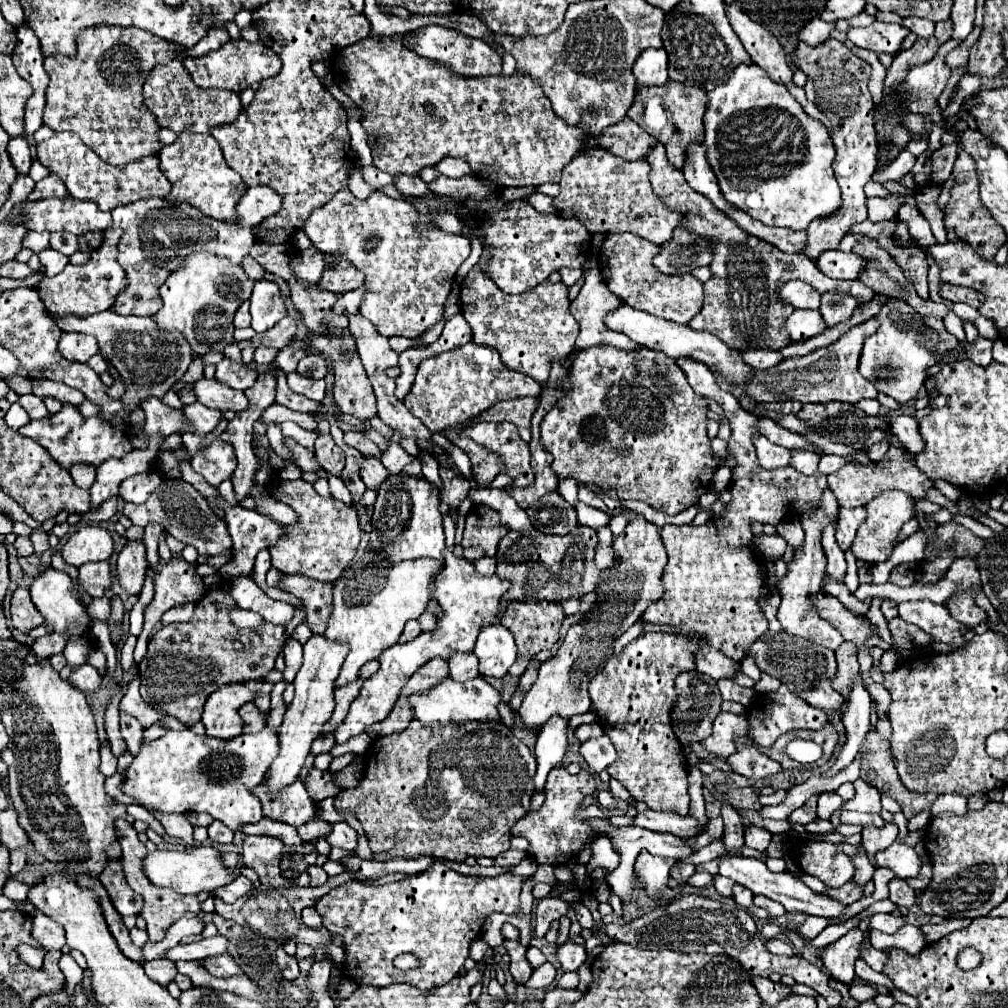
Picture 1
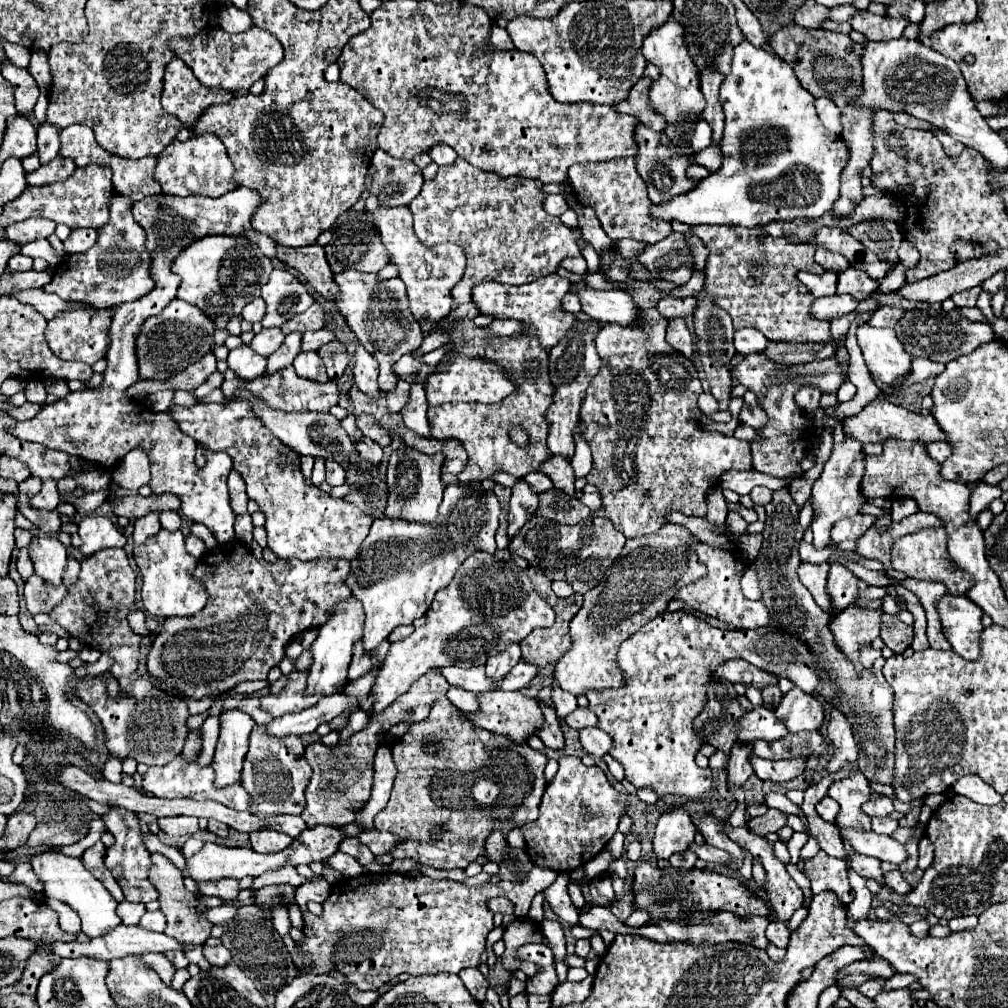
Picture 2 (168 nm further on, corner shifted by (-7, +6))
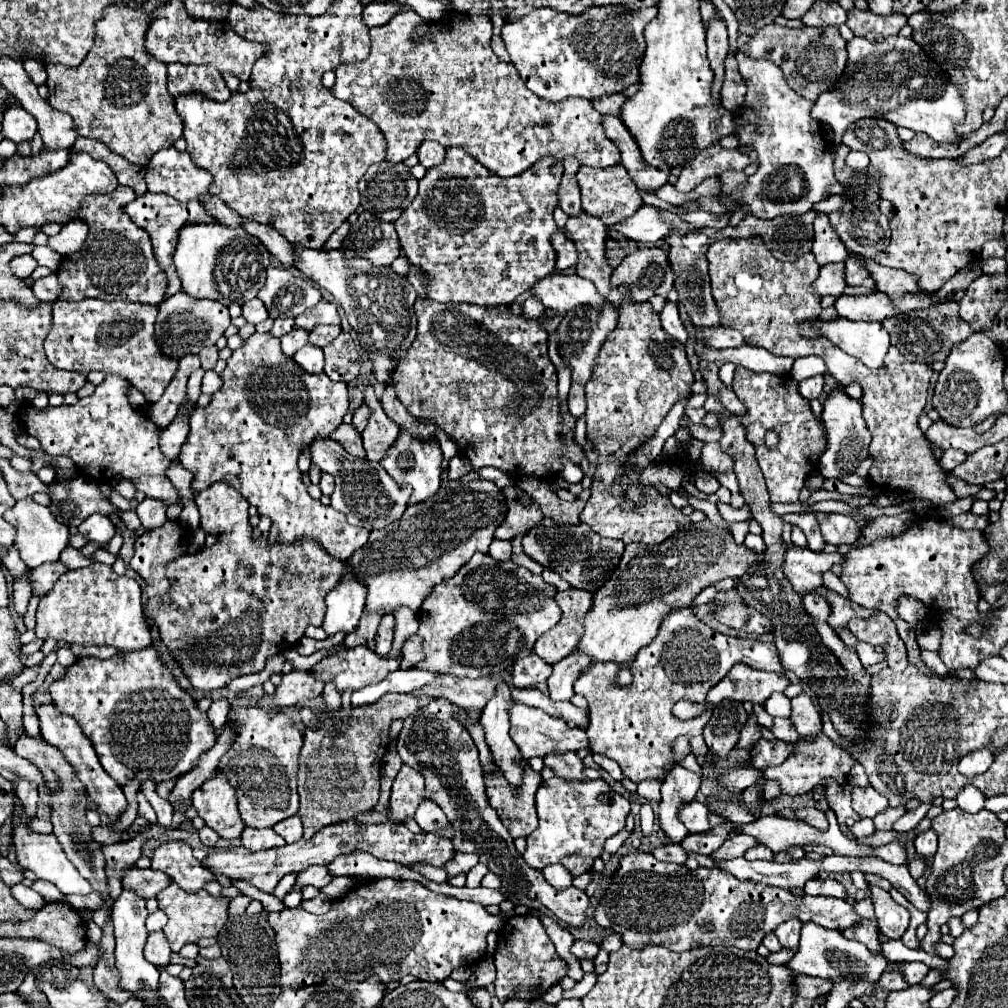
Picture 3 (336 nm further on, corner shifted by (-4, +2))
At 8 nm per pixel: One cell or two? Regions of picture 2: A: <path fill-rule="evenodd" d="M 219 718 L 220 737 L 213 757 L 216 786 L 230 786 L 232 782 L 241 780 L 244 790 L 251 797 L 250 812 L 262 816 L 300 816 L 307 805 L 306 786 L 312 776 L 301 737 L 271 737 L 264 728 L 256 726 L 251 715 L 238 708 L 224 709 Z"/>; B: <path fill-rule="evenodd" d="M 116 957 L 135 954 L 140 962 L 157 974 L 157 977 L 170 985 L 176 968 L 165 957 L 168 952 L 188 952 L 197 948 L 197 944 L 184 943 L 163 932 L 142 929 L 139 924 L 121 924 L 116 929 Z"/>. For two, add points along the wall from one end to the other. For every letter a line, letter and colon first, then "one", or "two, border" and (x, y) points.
A: two, border (255, 725), (248, 737), (248, 750), (242, 761), (241, 779)
B: two, border (135, 954), (146, 951), (156, 951), (164, 954)

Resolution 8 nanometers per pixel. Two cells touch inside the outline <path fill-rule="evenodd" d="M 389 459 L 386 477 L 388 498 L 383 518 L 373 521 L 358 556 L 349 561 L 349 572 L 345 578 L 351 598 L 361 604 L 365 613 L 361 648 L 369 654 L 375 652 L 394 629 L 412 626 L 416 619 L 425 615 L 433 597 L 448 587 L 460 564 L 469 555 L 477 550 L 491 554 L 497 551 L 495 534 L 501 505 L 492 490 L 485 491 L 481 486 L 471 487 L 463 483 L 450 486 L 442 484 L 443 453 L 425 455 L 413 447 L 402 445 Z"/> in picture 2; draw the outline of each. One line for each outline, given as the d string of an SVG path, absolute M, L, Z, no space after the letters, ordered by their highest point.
M402 445L389 459L386 477L388 498L383 518L404 520L409 524L435 525L439 520L439 506L445 491L440 479L441 468L445 463L444 454L425 455L413 447Z
M467 484L445 486L443 501L439 506L439 520L435 525L409 524L404 520L380 518L373 521L370 532L358 556L350 560L348 576L345 584L351 592L351 598L361 604L365 613L365 625L361 637L361 648L372 654L380 647L382 641L391 636L394 629L400 626L412 626L412 623L428 612L428 608L440 590L448 587L454 574L474 551L482 550L494 554L497 551L495 534L498 530L501 505L492 490L485 491L480 487Z

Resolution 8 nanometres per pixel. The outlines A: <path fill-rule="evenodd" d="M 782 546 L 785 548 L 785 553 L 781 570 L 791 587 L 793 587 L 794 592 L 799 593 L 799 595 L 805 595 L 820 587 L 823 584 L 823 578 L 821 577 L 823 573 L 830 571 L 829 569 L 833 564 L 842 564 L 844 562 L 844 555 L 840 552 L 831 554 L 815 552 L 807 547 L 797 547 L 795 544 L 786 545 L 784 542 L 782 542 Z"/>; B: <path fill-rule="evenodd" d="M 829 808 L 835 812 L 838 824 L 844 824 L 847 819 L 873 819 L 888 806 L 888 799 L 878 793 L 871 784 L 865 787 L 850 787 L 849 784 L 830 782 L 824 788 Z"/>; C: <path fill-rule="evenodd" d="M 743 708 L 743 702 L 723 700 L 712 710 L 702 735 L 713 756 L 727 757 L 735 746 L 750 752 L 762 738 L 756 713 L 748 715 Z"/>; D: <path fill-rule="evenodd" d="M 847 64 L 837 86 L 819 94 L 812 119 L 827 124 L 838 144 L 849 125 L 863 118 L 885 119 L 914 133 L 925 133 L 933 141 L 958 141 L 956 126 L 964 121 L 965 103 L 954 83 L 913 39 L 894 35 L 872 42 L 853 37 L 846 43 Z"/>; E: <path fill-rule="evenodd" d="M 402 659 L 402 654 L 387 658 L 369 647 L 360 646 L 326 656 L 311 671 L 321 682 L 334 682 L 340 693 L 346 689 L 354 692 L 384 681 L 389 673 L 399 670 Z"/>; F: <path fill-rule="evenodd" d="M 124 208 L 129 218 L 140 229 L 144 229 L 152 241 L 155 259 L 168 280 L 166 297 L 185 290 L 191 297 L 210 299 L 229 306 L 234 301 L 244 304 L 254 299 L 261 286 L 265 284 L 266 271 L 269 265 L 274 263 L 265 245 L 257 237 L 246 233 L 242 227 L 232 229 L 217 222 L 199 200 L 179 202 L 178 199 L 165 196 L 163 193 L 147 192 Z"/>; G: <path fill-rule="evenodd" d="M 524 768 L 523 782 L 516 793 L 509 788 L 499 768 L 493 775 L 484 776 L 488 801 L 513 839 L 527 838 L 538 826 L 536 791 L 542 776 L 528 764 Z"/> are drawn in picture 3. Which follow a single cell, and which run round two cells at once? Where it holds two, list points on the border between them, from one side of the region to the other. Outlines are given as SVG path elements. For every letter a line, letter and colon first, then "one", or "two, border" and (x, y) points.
A: one
B: two, border (852, 788), (850, 790), (851, 806), (860, 817)
C: two, border (748, 715), (746, 723), (740, 730), (738, 745)
D: one
E: one
F: two, border (215, 221), (187, 221), (177, 233), (172, 261), (182, 289)
G: one

